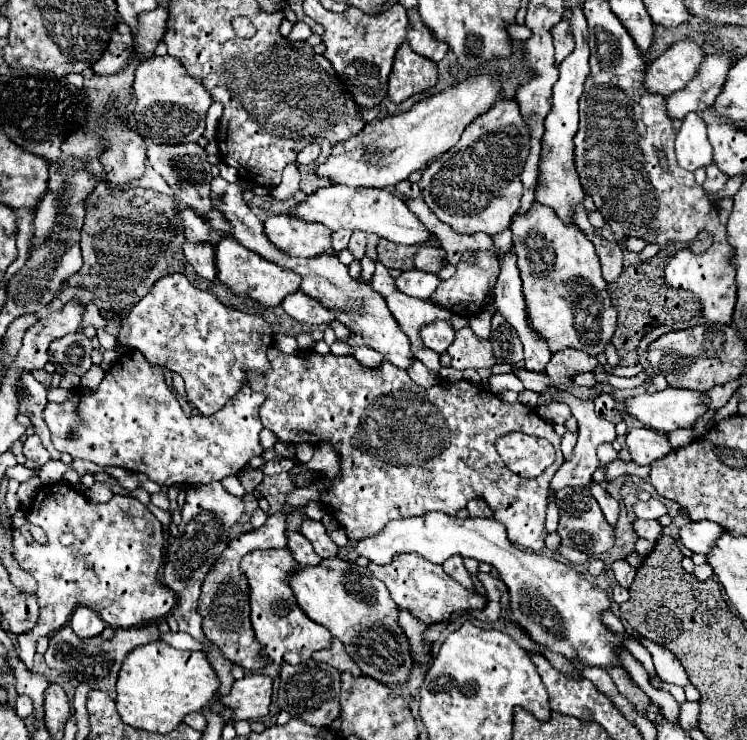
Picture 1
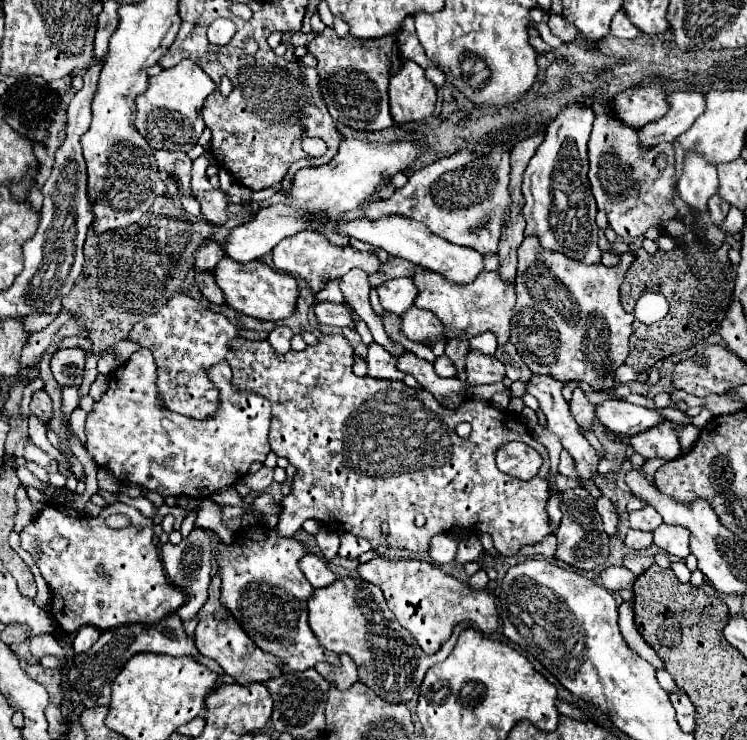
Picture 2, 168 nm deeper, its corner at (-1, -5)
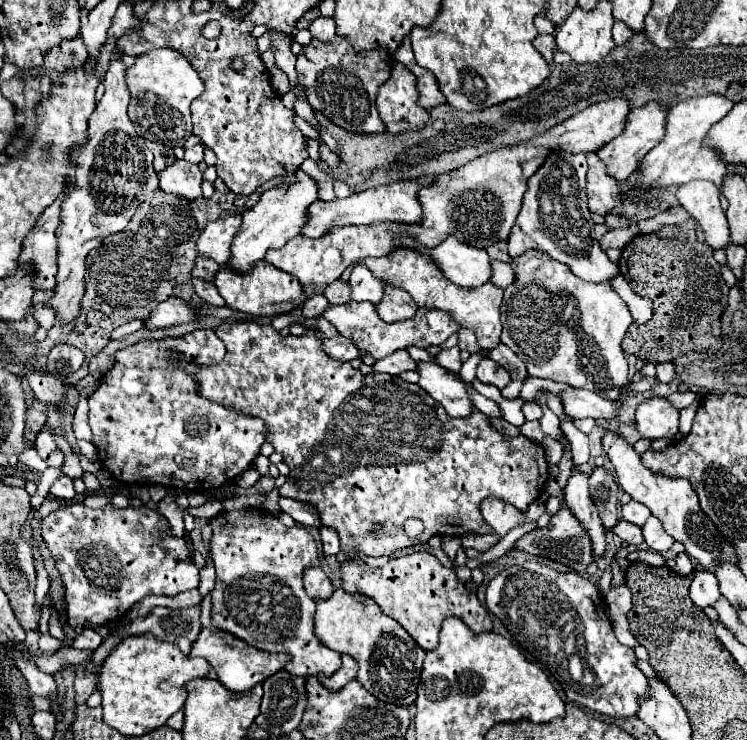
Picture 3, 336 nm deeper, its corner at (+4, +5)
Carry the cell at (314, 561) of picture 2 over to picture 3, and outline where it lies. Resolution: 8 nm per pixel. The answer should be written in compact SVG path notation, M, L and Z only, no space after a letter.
M310 566L304 570L304 588L310 598L328 598L334 586L320 566Z

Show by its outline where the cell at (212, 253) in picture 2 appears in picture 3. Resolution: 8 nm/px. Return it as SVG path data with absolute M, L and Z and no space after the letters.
M198 256L196 262L194 262L194 268L192 268L192 276L204 278L204 280L212 280L214 274L216 274L216 270L218 270L218 264L212 258Z

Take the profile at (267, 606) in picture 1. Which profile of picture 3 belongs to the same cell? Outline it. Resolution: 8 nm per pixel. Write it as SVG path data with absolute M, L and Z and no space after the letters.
M262 508L220 512L210 520L210 526L214 528L210 558L216 568L212 624L236 634L258 650L290 654L290 662L286 664L290 674L334 674L340 664L340 654L322 646L314 636L316 602L302 586L304 568L318 564L312 534L302 526L286 528Z

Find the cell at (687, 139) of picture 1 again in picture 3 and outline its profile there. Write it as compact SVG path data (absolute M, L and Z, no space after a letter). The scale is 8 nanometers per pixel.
M694 180L676 188L676 198L706 232L706 242L716 248L726 248L730 242L726 214L720 206L720 190L710 180Z

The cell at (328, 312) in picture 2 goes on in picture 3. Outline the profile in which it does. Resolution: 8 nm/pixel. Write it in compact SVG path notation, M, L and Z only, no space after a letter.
M348 302L342 306L332 304L322 312L322 316L330 324L334 324L344 338L352 340L360 348L360 354L370 352L376 360L392 354L398 348L408 348L408 346L426 348L432 344L440 346L448 336L452 336L460 328L458 324L454 324L452 318L448 318L448 314L442 314L438 310L426 310L426 308L420 308L418 314L410 320L386 324L386 322L382 322L382 318L378 318L374 304L370 304L370 302Z

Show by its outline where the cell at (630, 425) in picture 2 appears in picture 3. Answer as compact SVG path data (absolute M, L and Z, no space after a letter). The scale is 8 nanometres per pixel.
M568 388L562 394L564 410L572 418L614 418L618 416L618 402L606 400L594 392L582 390L582 388Z

